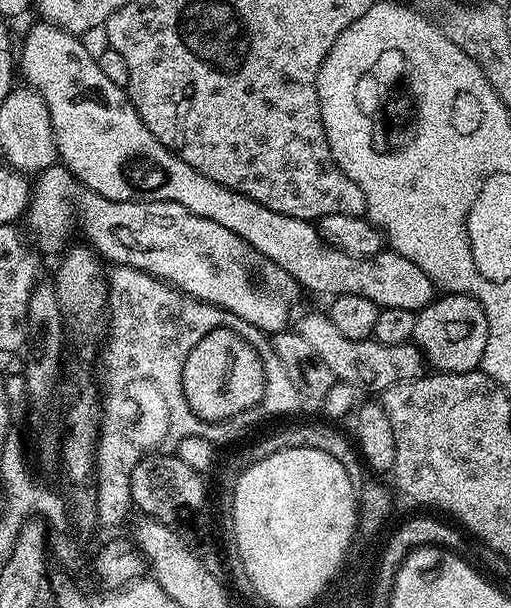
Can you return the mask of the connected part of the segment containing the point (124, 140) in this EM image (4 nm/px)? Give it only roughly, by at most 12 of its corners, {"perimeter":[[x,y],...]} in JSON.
{"perimeter":[[35,25],[17,69],[85,189],[213,219],[327,299],[421,310],[405,255],[357,259],[201,175],[145,127],[76,34]]}

